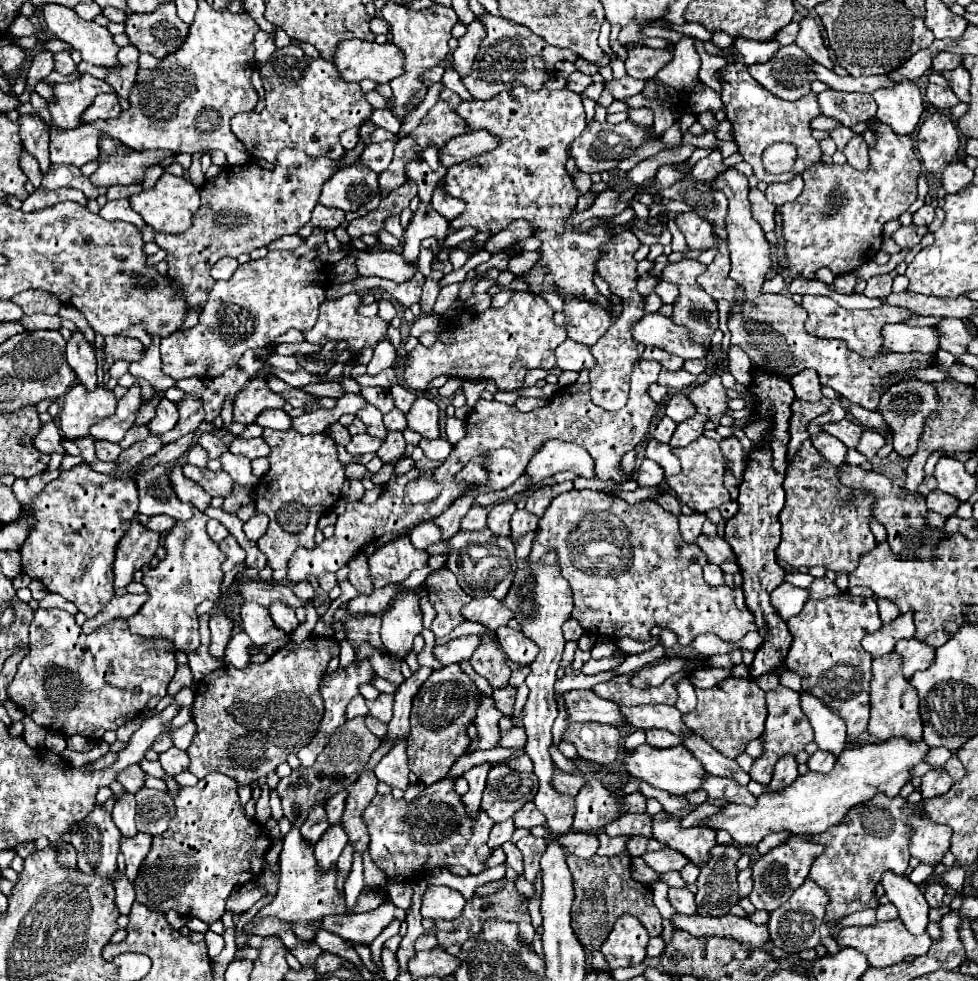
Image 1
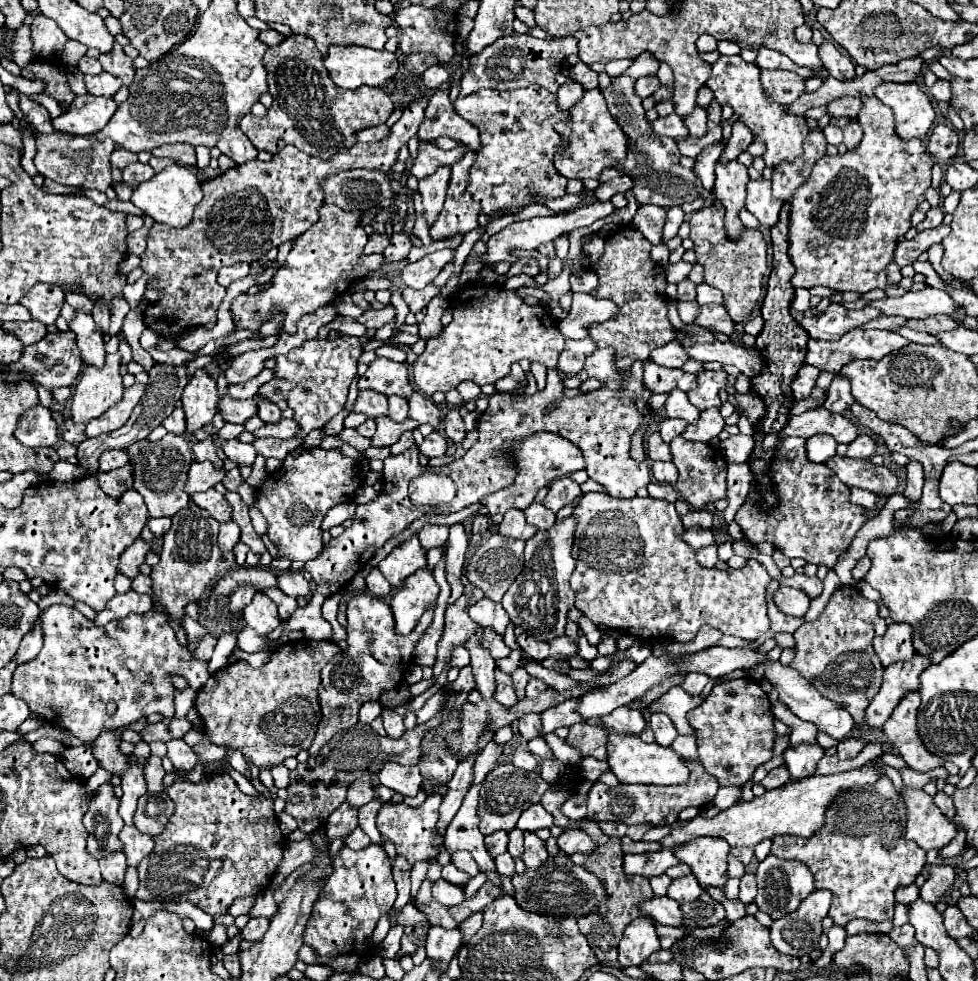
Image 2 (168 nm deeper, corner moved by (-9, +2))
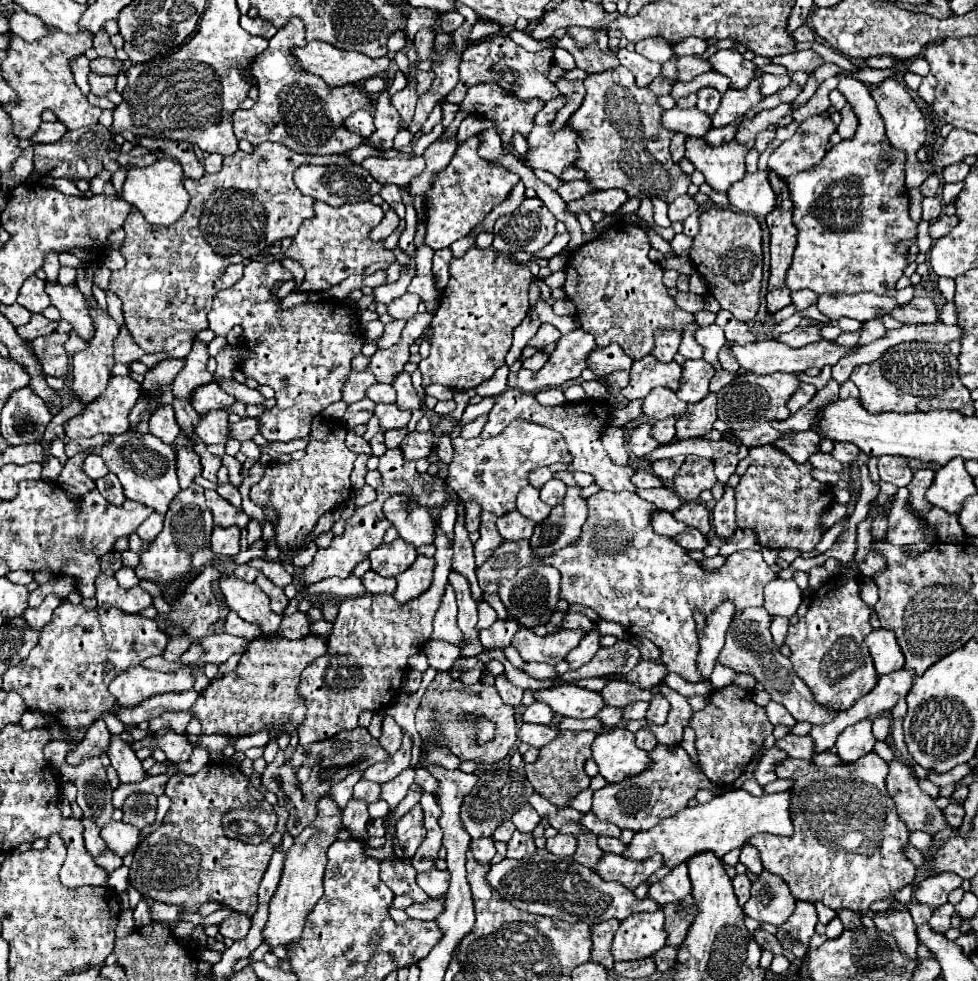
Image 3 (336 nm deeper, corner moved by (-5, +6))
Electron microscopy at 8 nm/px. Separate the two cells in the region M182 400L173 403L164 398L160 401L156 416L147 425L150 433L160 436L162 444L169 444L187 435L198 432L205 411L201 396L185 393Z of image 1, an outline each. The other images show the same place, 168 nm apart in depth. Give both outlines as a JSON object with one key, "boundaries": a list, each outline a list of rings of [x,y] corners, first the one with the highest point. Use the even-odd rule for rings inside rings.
{"boundaries":[[[[185,393],[182,400],[176,403],[179,412],[179,420],[171,431],[160,436],[162,444],[169,444],[187,435],[198,432],[202,421],[205,421],[205,411],[201,396]]],[[[164,398],[158,405],[156,416],[147,427],[151,434],[161,436],[163,433],[171,431],[178,423],[178,420],[179,412],[176,403]]]]}

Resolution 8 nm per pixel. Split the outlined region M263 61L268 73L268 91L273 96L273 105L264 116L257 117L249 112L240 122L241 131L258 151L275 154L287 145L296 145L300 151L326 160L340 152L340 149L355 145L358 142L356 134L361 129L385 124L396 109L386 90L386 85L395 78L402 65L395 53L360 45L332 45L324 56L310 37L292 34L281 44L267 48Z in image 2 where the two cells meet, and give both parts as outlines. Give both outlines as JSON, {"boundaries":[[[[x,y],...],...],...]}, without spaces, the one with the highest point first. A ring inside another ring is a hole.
{"boundaries":[[[[292,34],[287,36],[281,44],[267,48],[263,61],[268,73],[268,91],[273,96],[273,105],[264,116],[257,117],[249,112],[240,122],[241,131],[258,151],[275,154],[287,145],[296,145],[300,151],[326,160],[340,152],[340,149],[355,145],[355,142],[358,142],[356,134],[361,129],[385,124],[396,109],[386,88],[361,85],[357,89],[342,89],[335,85],[322,58],[324,55],[317,49],[315,42],[306,35]]],[[[332,45],[322,61],[333,83],[342,89],[357,89],[361,85],[386,88],[386,85],[392,78],[395,78],[402,65],[395,53],[360,45]]]]}

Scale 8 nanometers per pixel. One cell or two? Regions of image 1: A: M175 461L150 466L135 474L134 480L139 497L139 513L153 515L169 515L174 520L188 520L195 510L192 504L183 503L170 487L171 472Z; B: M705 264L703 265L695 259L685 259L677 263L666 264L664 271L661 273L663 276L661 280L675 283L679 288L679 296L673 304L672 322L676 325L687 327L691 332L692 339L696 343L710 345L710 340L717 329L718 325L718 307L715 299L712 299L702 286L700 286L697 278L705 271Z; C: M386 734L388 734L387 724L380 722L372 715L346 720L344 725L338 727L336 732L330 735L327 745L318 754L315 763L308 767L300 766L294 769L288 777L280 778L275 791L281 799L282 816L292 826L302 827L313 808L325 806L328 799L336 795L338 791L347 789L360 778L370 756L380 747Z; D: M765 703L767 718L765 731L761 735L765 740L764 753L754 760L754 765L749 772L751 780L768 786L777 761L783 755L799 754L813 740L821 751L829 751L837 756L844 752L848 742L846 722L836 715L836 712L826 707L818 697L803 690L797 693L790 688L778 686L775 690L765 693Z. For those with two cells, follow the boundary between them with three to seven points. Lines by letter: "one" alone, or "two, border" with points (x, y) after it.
A: one
B: one
C: two, border (365, 718), (365, 725), (381, 740)
D: two, border (799, 693), (799, 707), (811, 726), (815, 739)

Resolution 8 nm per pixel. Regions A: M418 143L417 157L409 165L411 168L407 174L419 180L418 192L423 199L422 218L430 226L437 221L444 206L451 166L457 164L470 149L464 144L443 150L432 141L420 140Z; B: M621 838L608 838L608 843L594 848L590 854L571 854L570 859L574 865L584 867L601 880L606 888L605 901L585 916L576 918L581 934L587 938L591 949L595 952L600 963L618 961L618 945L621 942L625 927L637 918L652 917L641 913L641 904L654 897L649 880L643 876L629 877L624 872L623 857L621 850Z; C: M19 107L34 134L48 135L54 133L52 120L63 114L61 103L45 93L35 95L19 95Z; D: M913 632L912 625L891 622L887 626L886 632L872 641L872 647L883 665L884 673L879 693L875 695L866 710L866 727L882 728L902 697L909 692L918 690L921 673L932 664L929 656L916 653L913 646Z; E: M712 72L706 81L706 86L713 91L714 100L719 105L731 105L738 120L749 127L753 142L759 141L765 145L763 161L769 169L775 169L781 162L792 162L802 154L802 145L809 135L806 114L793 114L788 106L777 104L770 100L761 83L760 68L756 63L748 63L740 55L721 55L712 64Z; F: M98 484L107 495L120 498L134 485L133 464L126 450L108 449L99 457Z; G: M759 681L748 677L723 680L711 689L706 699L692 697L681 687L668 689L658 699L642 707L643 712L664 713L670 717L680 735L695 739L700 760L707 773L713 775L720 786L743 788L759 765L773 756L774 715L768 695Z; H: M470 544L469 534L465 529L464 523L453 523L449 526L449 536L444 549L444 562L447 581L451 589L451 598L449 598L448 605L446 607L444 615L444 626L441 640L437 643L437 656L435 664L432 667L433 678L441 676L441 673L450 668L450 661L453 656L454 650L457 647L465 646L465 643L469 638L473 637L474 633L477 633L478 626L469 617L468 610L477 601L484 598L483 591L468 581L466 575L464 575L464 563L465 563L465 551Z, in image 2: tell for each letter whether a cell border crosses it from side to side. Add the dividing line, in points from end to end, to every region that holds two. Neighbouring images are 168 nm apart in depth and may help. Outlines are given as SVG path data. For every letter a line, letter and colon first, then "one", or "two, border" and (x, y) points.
A: two, border (450, 168), (447, 165), (441, 165), (431, 174), (419, 180)
B: one
C: two, border (28, 96), (46, 109), (51, 120)
D: two, border (915, 653), (906, 660), (897, 660), (883, 667)
E: one
F: two, border (129, 462), (117, 468), (99, 472)
G: two, border (702, 702), (691, 709), (686, 715), (688, 723), (696, 731), (695, 738)
H: two, border (463, 574), (459, 578), (463, 591), (452, 603), (448, 604)

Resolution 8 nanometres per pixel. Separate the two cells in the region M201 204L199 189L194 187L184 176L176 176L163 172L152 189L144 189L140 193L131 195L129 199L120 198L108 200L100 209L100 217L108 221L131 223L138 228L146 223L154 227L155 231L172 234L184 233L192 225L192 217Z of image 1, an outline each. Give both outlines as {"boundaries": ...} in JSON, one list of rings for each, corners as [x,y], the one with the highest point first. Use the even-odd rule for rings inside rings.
{"boundaries":[[[[163,172],[152,189],[144,189],[131,195],[128,199],[131,209],[142,216],[145,224],[154,227],[155,231],[172,234],[184,233],[192,225],[192,217],[198,211],[201,199],[199,189],[194,187],[184,176]]],[[[120,198],[117,200],[108,200],[108,203],[100,209],[100,217],[108,221],[120,221],[125,223],[131,223],[138,228],[145,225],[144,219],[141,215],[138,215],[136,211],[131,209],[129,201],[126,198]]]]}

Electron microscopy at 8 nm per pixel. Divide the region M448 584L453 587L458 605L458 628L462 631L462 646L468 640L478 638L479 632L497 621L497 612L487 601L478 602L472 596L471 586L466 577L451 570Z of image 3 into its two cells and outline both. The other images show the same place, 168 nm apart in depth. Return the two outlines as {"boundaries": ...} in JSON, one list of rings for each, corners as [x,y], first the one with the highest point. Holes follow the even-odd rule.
{"boundaries":[[[[451,570],[448,584],[453,587],[458,605],[458,628],[462,631],[462,646],[468,644],[468,640],[478,638],[476,629],[478,621],[478,601],[472,596],[471,586],[466,577],[462,577],[457,571]]],[[[481,600],[478,602],[478,621],[476,626],[478,631],[490,627],[497,621],[498,615],[495,611],[487,601]]]]}

